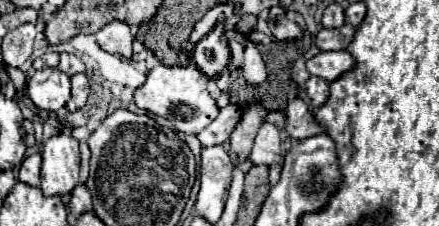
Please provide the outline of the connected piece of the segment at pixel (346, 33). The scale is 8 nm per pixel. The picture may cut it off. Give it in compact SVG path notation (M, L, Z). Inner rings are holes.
M345 21L345 25L339 29L321 29L319 35L315 37L315 43L321 51L337 51L337 49L347 49L353 37L355 37L355 27Z

